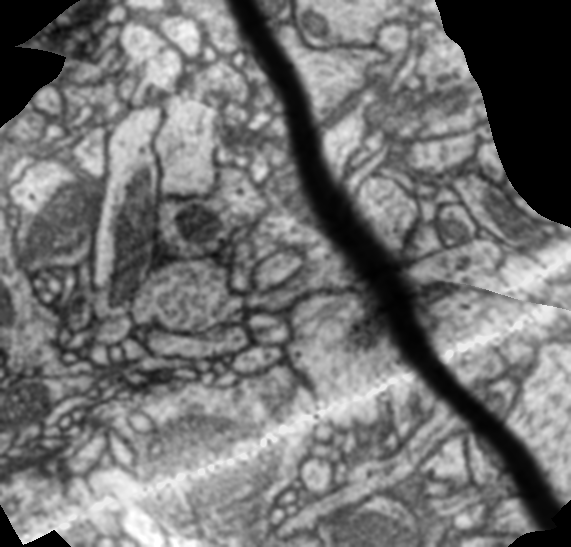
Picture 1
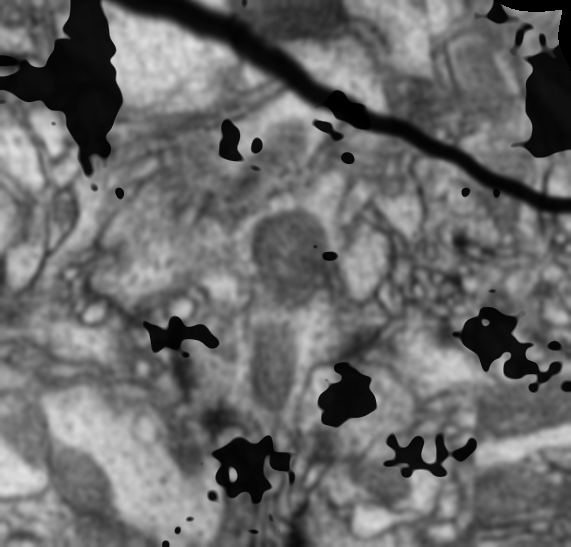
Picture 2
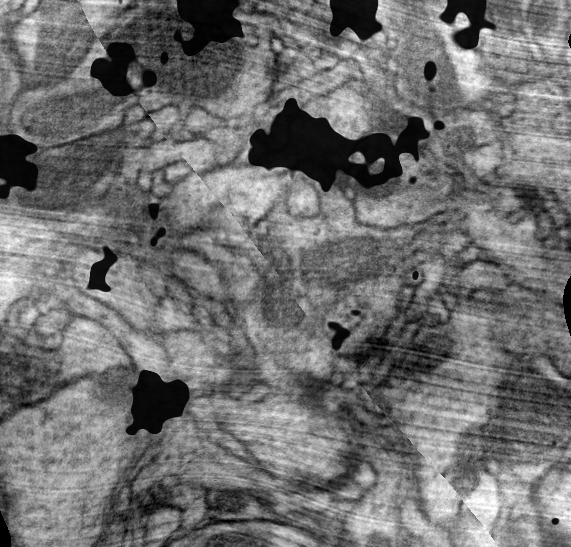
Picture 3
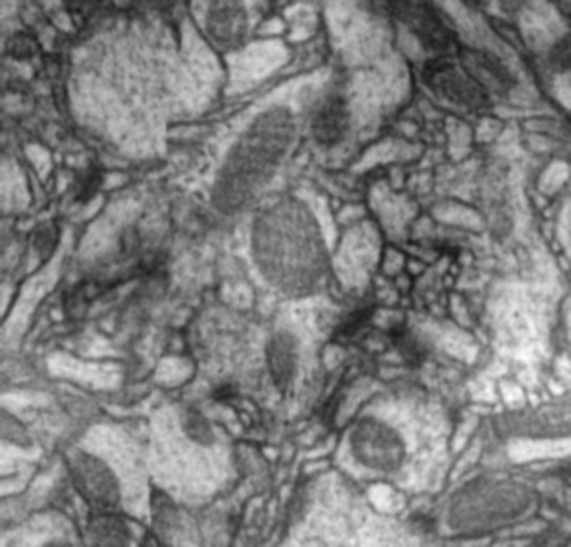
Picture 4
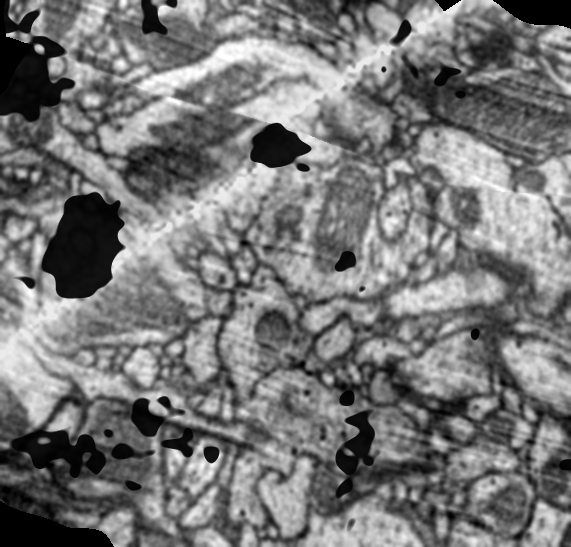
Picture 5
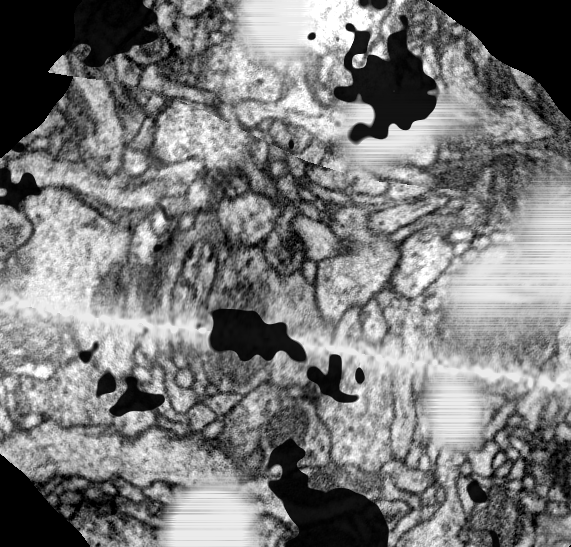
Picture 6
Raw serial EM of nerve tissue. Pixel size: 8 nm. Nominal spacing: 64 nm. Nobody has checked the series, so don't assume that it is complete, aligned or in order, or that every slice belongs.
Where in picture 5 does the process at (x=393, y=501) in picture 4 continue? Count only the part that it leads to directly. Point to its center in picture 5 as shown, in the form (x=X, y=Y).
(x=237, y=67)

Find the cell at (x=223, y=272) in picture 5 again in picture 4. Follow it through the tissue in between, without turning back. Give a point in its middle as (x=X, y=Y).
(x=395, y=263)

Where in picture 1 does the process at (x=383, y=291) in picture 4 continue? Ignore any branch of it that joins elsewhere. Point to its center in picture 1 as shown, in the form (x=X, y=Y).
(x=267, y=328)

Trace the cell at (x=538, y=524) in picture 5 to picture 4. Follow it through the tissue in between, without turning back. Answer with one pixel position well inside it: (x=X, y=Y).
(x=7, y=191)

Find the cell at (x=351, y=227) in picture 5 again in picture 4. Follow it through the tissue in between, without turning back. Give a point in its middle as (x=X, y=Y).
(x=279, y=362)

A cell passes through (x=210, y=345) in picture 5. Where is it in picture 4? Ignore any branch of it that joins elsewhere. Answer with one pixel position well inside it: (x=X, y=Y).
(x=396, y=213)

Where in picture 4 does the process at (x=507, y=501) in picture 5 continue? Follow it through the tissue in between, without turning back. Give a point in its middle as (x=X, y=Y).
(x=40, y=158)

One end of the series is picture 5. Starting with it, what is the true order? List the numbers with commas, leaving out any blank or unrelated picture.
5, 1, 6, 3, 2, 4

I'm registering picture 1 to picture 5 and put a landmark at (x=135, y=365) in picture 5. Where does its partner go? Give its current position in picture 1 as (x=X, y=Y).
(x=313, y=487)

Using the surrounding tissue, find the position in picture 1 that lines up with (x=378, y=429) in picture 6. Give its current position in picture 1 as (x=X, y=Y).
(x=161, y=313)

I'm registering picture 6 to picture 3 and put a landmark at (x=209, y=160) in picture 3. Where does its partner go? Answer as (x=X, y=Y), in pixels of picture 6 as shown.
(x=393, y=288)

